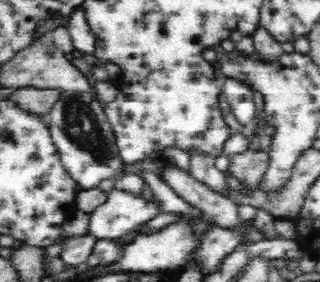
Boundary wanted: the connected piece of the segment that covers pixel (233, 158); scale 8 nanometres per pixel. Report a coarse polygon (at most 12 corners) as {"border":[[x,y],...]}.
{"border":[[263,150],[230,153],[226,171],[258,190],[268,165]]}

